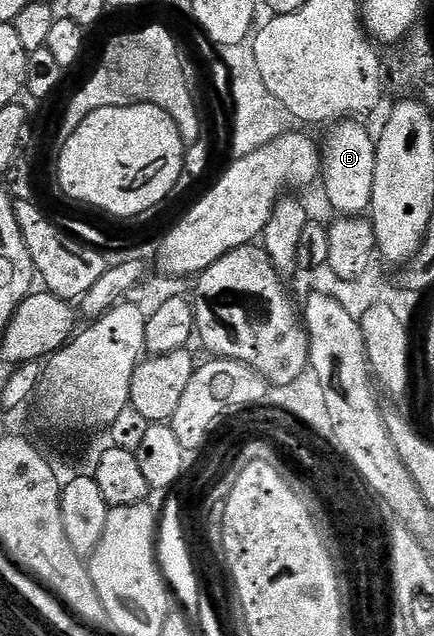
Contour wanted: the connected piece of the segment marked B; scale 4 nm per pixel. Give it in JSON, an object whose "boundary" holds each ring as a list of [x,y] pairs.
{"boundary":[[[341,121],[333,128],[333,132],[323,139],[323,184],[325,195],[331,206],[341,217],[361,217],[373,206],[373,186],[375,185],[375,165],[377,164],[377,145],[374,136],[369,136],[365,127],[360,127],[357,121]]]}

